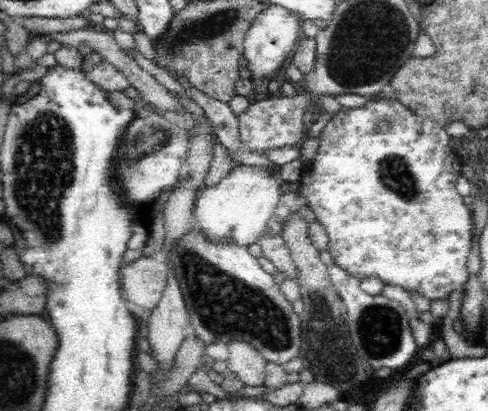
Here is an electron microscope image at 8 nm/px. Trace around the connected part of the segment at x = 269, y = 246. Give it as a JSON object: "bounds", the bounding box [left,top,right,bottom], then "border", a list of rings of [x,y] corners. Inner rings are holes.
{"bounds":[258,233,298,282],"border":[[[263,233],[258,239],[258,243],[262,248],[264,257],[268,258],[274,267],[284,274],[284,277],[290,277],[298,282],[298,273],[295,270],[290,249],[281,233],[273,235]]]}

